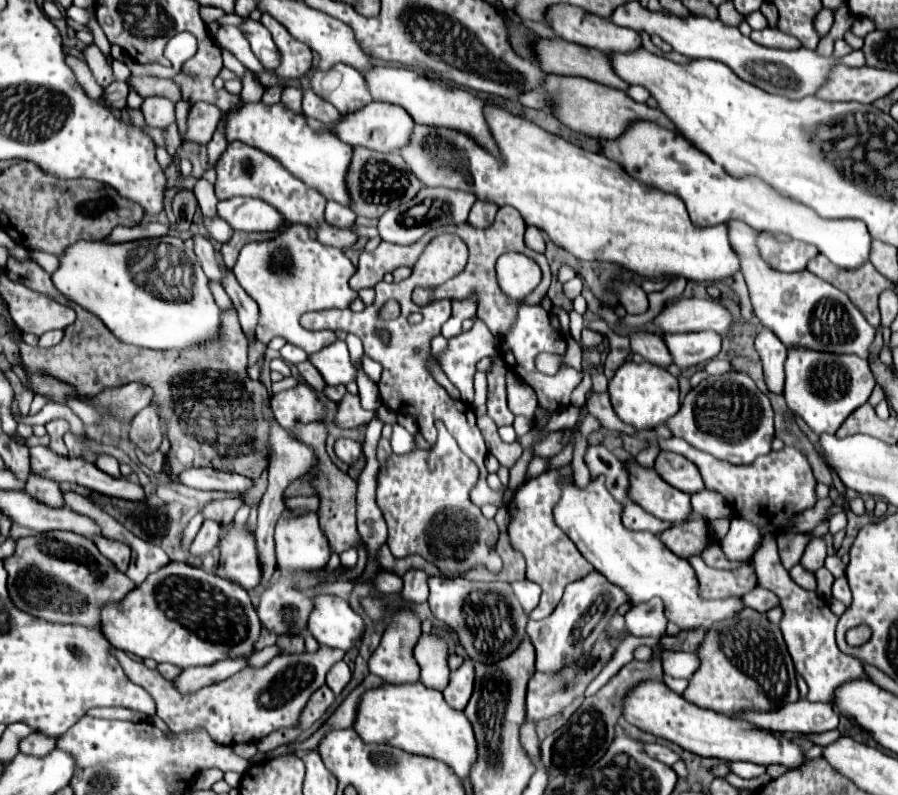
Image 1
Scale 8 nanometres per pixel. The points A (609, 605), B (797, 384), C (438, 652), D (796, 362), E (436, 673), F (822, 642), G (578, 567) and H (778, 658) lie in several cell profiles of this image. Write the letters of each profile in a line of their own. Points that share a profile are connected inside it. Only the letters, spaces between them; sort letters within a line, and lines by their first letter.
A
B D
C E
F
G
H

